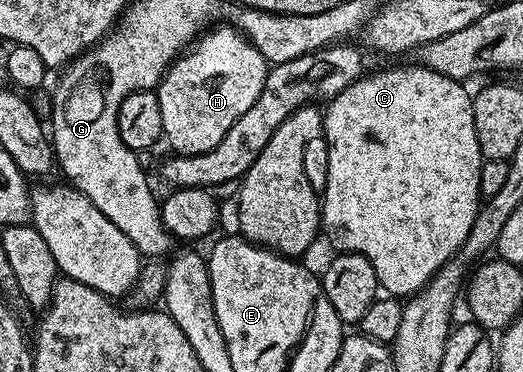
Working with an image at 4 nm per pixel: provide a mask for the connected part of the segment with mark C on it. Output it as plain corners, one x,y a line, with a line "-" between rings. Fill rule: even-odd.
415,63
409,72
405,68
385,68
382,72
366,74
347,90
343,90
336,98
328,101
324,109
325,130
329,140
329,159
325,164
329,167
329,185
320,197
321,232
329,232
329,240
337,247
338,253
357,252
367,262
373,260
421,260
421,280
424,284
444,266
463,246
467,234
471,234
471,226
475,226
477,211
481,208
483,197
479,190
479,174
483,157
479,150
479,138
475,134
475,118
473,117
473,96
465,89
466,85
459,80
440,76
433,68

